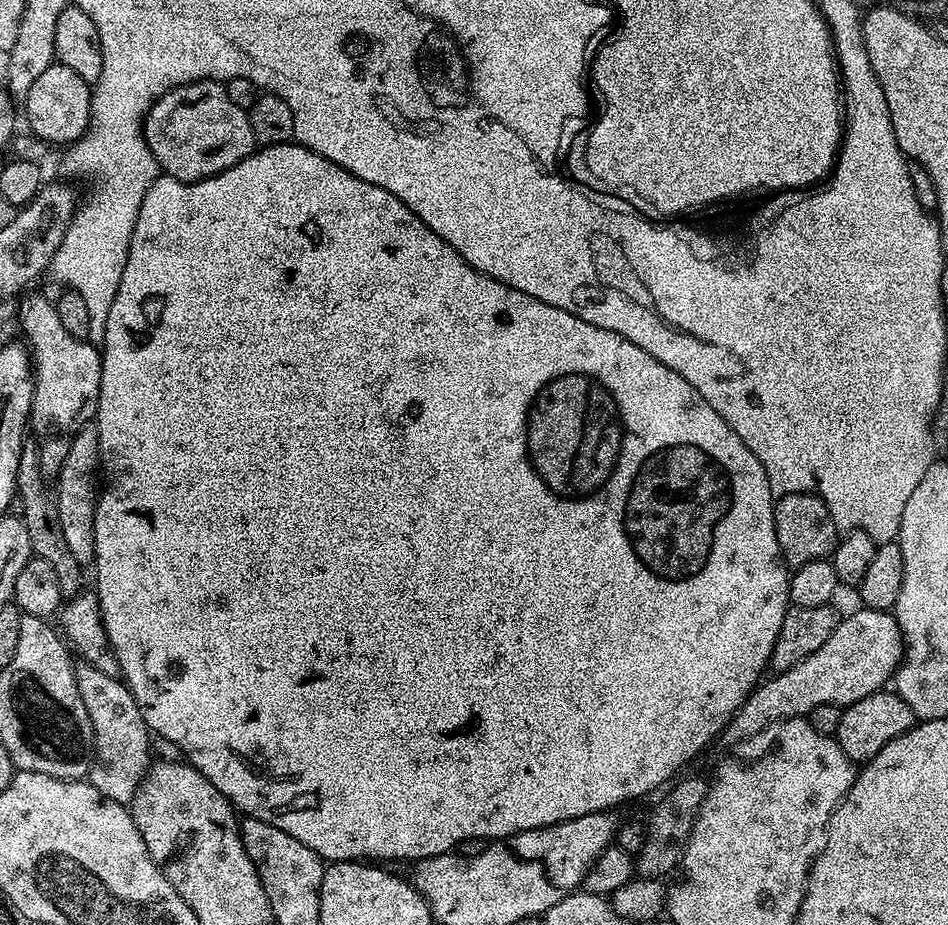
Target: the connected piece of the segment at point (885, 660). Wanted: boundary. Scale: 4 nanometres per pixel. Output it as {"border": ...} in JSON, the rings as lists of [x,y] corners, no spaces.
{"border":[[[863,606],[857,609],[837,623],[834,634],[830,634],[830,638],[826,638],[810,658],[785,672],[776,672],[773,680],[765,679],[753,688],[748,701],[736,711],[724,729],[723,739],[736,744],[782,720],[807,717],[818,706],[847,706],[881,691],[887,685],[884,683],[893,679],[904,657],[904,636],[891,611],[879,612]]]}

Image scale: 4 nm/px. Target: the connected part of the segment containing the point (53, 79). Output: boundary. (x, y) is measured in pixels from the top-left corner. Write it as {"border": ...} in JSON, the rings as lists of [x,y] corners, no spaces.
{"border":[[[54,62],[34,81],[34,86],[30,86],[22,108],[28,111],[28,128],[33,136],[52,146],[71,146],[88,129],[88,119],[92,116],[92,88],[85,80],[78,78],[70,66]]]}

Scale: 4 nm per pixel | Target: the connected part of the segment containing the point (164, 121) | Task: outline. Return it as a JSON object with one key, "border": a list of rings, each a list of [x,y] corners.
{"border":[[[199,80],[197,83],[172,88],[145,116],[143,132],[148,149],[154,154],[161,169],[174,179],[188,183],[224,172],[230,166],[251,156],[257,145],[247,109],[235,105],[230,99],[227,87],[215,80]]]}

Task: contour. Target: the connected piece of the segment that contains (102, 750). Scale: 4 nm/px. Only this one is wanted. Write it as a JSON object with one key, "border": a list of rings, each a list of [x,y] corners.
{"border":[[[83,662],[75,667],[78,694],[82,694],[86,714],[90,714],[96,743],[92,768],[86,779],[99,792],[106,794],[106,798],[127,805],[150,767],[150,733],[142,718],[142,710],[138,710],[138,702],[134,702],[134,694],[123,679],[110,678],[102,674],[102,670],[94,670],[94,666]]]}

